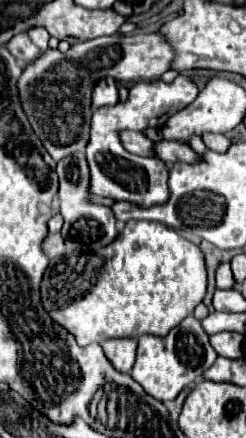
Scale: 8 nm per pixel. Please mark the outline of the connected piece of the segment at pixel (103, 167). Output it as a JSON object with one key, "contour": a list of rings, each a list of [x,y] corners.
{"contour":[[[178,76],[172,84],[162,80],[136,82],[130,88],[130,96],[124,104],[98,108],[92,116],[90,140],[86,146],[86,160],[90,168],[90,194],[106,196],[112,200],[126,200],[140,208],[150,208],[164,204],[170,198],[168,190],[168,166],[159,158],[136,156],[124,150],[118,132],[120,130],[144,130],[160,128],[170,116],[186,108],[198,96],[198,86],[186,78]]]}

